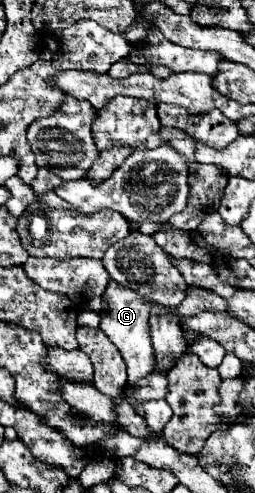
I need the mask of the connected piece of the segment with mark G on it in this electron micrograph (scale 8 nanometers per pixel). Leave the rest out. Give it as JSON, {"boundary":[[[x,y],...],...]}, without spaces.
{"boundary":[[[110,281],[104,295],[102,295],[102,325],[100,329],[110,337],[110,341],[118,347],[122,353],[126,367],[128,367],[128,383],[132,385],[138,381],[138,377],[146,377],[146,373],[152,373],[154,369],[154,349],[150,345],[150,325],[148,325],[148,315],[150,315],[150,301],[136,291],[118,285],[116,281]]]}

